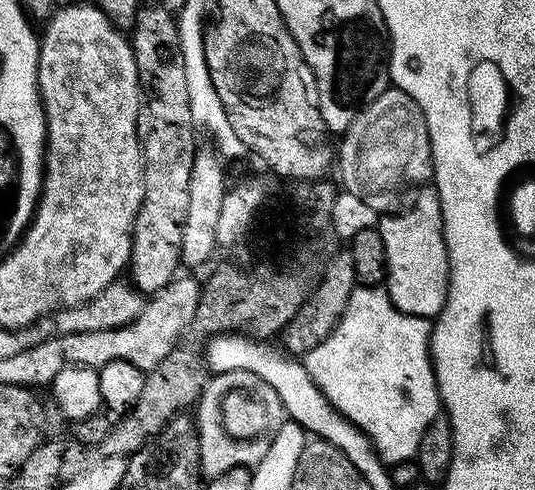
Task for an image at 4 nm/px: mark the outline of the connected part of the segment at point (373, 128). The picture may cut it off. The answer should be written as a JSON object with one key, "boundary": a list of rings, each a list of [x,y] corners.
{"boundary":[[[389,88],[384,91],[382,96],[375,98],[369,106],[365,106],[360,114],[356,117],[351,124],[348,125],[348,129],[344,131],[342,137],[339,139],[340,142],[340,158],[338,154],[338,170],[340,166],[340,178],[344,181],[343,189],[347,193],[358,196],[358,200],[366,200],[366,204],[370,204],[370,208],[374,208],[378,212],[388,212],[393,209],[392,206],[400,198],[400,193],[403,192],[404,186],[412,186],[415,182],[424,182],[433,177],[432,172],[432,145],[430,144],[430,136],[428,135],[428,129],[426,128],[426,120],[424,119],[424,113],[422,108],[417,104],[414,99],[409,96],[406,92],[395,88]]]}

